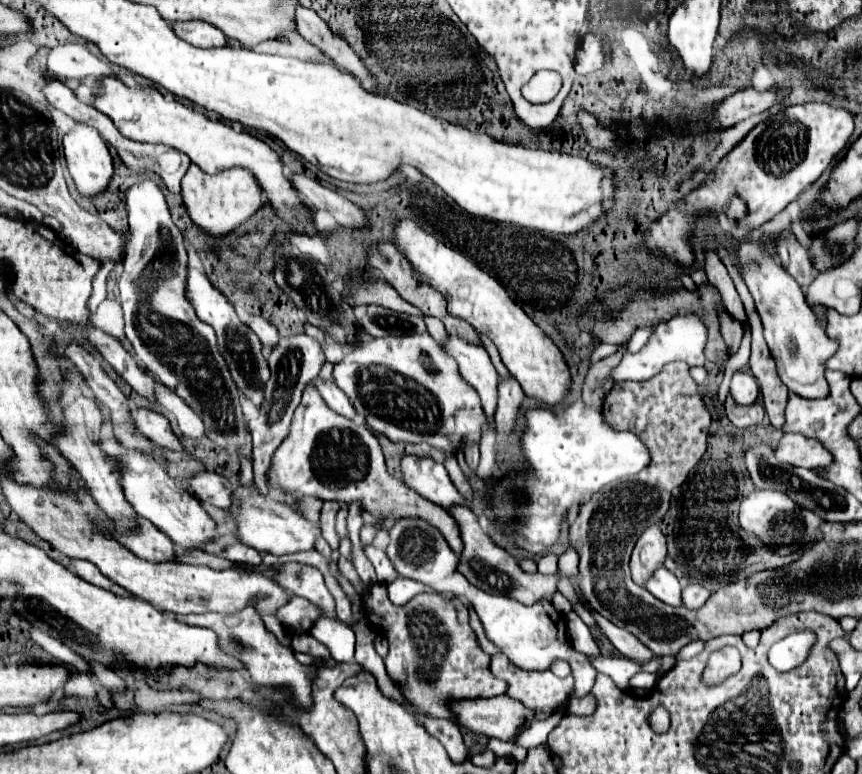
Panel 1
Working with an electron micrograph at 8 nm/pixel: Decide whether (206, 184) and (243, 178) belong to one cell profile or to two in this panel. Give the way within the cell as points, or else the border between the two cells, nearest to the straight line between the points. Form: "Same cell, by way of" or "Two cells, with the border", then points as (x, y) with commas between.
Same cell, by way of (224, 181)

